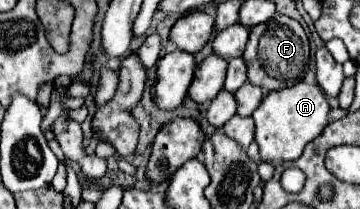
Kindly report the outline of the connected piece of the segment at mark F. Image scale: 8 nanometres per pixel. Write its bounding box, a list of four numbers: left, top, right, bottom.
[242,17,310,91]

